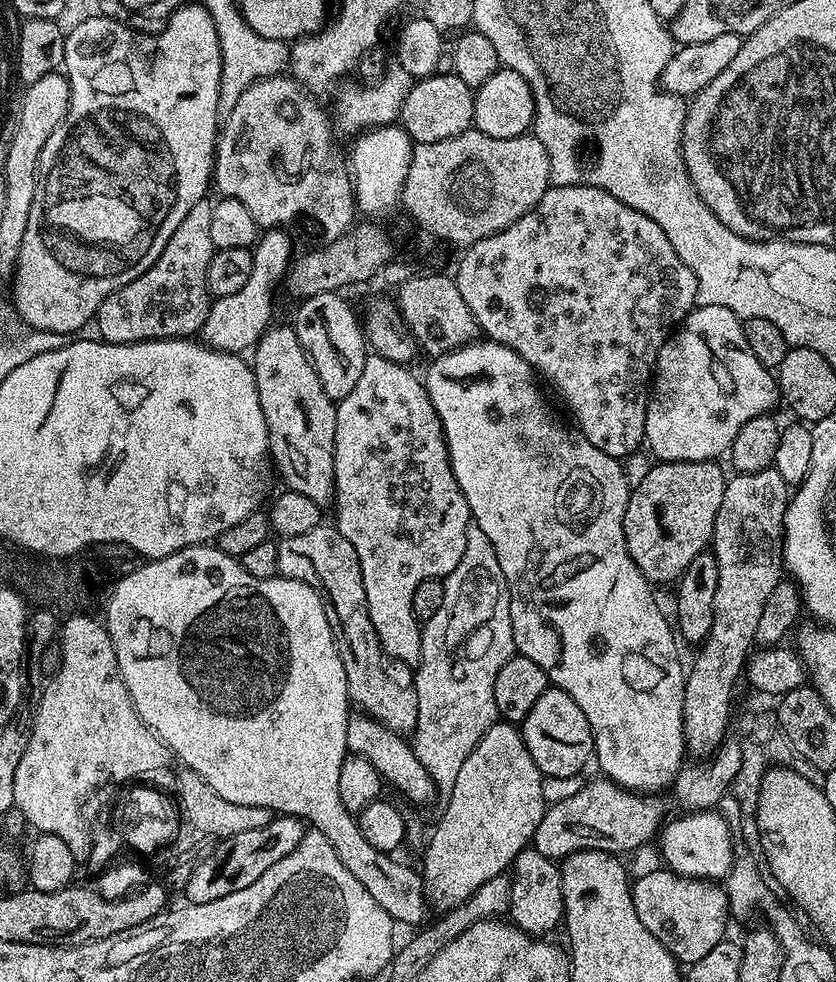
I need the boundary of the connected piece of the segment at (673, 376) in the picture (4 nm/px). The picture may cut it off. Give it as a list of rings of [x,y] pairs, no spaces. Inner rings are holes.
[[[697,306],[688,313],[684,322],[679,325],[677,331],[668,337],[662,350],[659,351],[656,366],[653,369],[652,389],[647,404],[646,426],[644,427],[645,443],[651,455],[662,462],[716,460],[720,458],[720,454],[724,453],[725,455],[731,449],[734,438],[737,437],[739,430],[746,422],[750,421],[751,418],[771,413],[775,404],[778,404],[776,377],[771,369],[762,366],[762,362],[758,362],[758,358],[754,358],[754,350],[750,350],[750,342],[746,342],[741,317],[735,316],[730,310],[726,310],[726,306]]]

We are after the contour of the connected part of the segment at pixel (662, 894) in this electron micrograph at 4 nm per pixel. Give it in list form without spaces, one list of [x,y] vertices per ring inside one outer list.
[[[671,870],[651,872],[631,881],[634,911],[642,926],[666,946],[681,965],[698,962],[725,939],[730,921],[728,893],[719,883],[699,876],[680,876]]]

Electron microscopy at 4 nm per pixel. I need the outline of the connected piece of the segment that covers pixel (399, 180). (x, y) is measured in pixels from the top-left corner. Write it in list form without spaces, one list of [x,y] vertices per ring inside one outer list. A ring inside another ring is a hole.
[[[396,124],[369,128],[355,137],[352,144],[350,175],[354,181],[356,206],[365,217],[380,218],[383,212],[392,212],[402,200],[406,170],[410,170],[413,140]],[[369,147],[369,148],[368,148]]]

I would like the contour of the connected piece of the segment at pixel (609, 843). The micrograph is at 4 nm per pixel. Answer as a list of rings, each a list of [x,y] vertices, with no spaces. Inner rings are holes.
[[[607,778],[599,779],[589,779],[578,794],[545,807],[544,817],[542,822],[538,822],[538,830],[531,843],[538,854],[546,854],[546,858],[557,862],[583,848],[630,854],[636,848],[657,839],[658,829],[665,819],[664,804],[660,798],[624,788]]]

